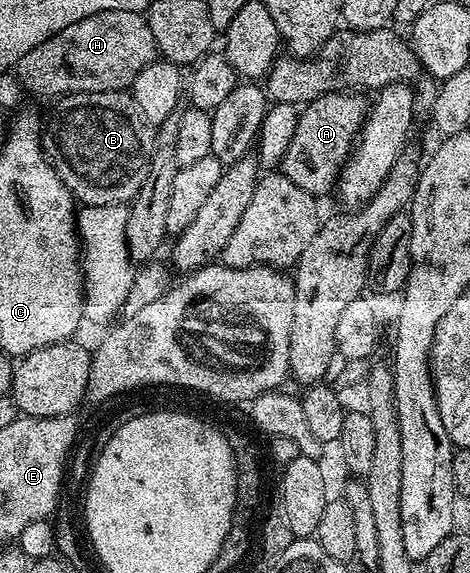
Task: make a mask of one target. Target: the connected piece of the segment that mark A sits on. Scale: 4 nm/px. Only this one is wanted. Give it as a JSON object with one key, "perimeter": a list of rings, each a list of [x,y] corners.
{"perimeter":[[[357,91],[334,92],[315,98],[299,112],[299,127],[295,127],[295,136],[291,139],[291,147],[287,147],[287,155],[283,155],[279,169],[295,187],[303,187],[313,197],[324,199],[337,187],[337,179],[345,160],[353,151],[353,142],[361,131],[365,121],[367,101]]]}

